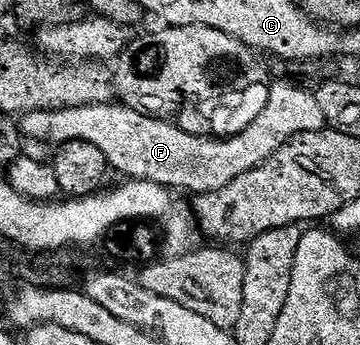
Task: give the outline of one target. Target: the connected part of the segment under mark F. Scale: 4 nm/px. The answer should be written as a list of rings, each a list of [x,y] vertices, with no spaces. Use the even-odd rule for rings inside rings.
[[[292,82],[287,83],[273,83],[267,89],[268,101],[265,102],[264,109],[237,136],[232,136],[229,140],[207,140],[204,136],[191,136],[188,133],[191,131],[179,123],[169,122],[164,118],[145,116],[143,112],[125,108],[116,102],[87,104],[77,108],[59,108],[53,112],[50,110],[26,112],[19,117],[18,125],[25,141],[37,140],[40,144],[52,144],[51,146],[59,146],[75,140],[90,142],[90,146],[94,146],[104,155],[109,169],[116,171],[117,168],[128,180],[145,180],[160,184],[169,190],[185,188],[186,191],[192,192],[191,194],[203,194],[218,190],[234,182],[238,174],[246,174],[246,170],[254,170],[258,165],[264,164],[266,158],[273,156],[290,138],[303,132],[324,131],[326,127],[324,115],[318,107],[315,95],[303,86],[297,86]]]

